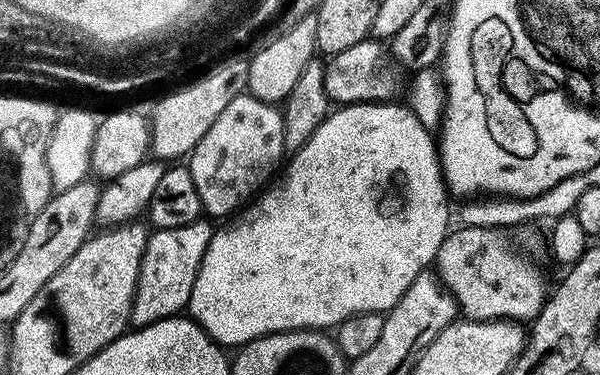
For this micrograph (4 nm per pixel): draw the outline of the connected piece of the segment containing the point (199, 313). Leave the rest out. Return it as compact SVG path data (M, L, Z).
M393 101L362 102L341 105L330 110L307 143L291 155L290 163L284 164L279 175L281 180L270 191L262 190L236 218L225 223L226 227L218 226L214 230L211 245L207 245L207 253L203 253L199 277L195 277L195 289L191 289L187 308L193 322L198 323L211 336L213 342L226 348L237 349L253 339L273 335L276 331L333 329L355 313L372 311L384 313L397 304L403 293L407 293L407 285L411 285L411 281L415 281L415 277L422 275L436 260L439 245L443 245L446 235L451 230L449 224L451 195L445 186L445 176L441 174L439 147L434 136L433 139L429 136L430 128L422 123L408 106L405 108L396 105L397 103Z

